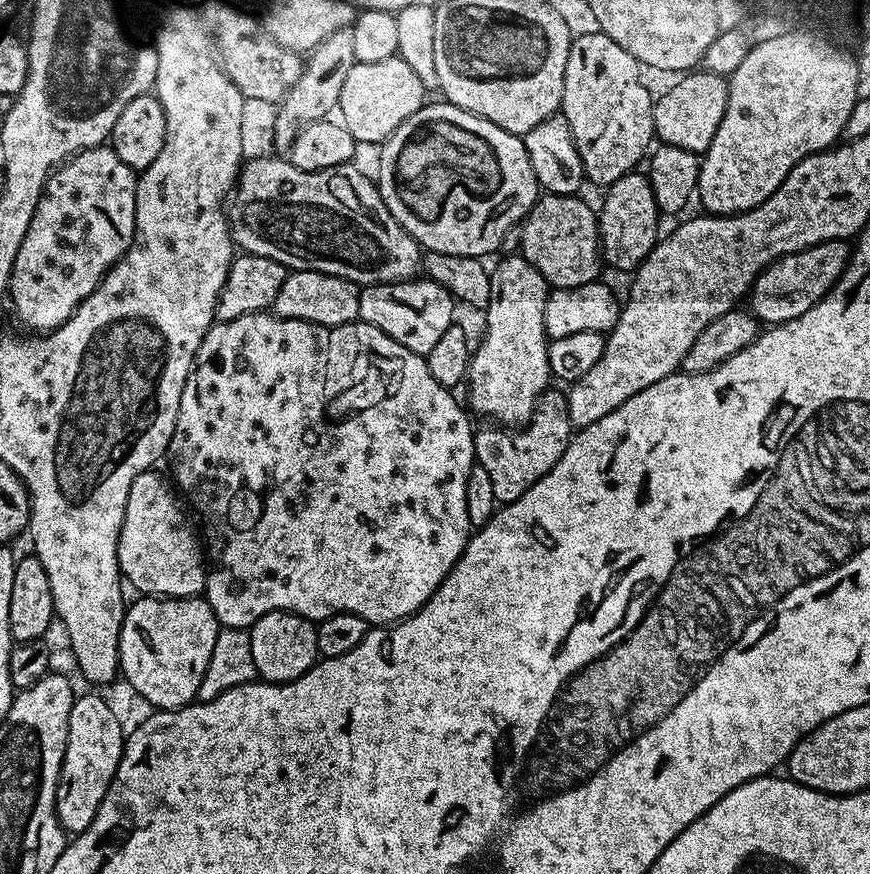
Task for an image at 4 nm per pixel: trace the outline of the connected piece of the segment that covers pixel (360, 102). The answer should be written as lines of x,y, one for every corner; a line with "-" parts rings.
399,55
386,58
386,62
358,62
352,67
350,74
346,74
338,116
344,129
356,139
357,145
380,146
390,134
394,134
394,130
398,130
398,126
402,126
402,122
406,122
406,118
424,107
424,96
426,90
418,74
414,74
414,70
410,70
410,66
406,66

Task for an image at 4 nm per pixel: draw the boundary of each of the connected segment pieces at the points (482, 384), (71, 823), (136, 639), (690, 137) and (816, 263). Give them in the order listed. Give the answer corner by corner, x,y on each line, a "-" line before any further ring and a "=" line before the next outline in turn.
506,256
499,262
501,264
490,272
484,335
468,362
467,407
473,413
497,420
500,426
524,426
531,420
544,393
549,391
548,380
553,379
548,353
550,339
544,321
550,289
542,274
538,274
524,256
=
100,694
75,697
70,710
66,734
66,754
60,771
60,786
56,790
56,818
65,833
79,834
94,822
102,798
116,777
124,753
126,730
114,718
=
141,595
127,605
124,621
120,627
119,671
139,694
156,710
185,708
197,699
200,683
206,674
210,654
214,654
214,642
220,633
221,624
210,610
207,600
199,596
150,596
=
703,70
693,71
677,80
680,81
661,100
659,97
653,103
652,131
660,144
703,154
707,152
714,134
718,134
722,114
726,114
728,81
723,76
=
827,240
821,244
814,245
813,248
807,248
801,252
795,252
789,256
784,256
780,260
774,261
772,267
764,269
756,278
755,284
752,285
750,293
750,311
757,321
763,322
765,325
775,326
777,324
785,324
787,320
798,318
802,314
806,314
806,310
810,310
810,306
817,304
824,295
835,288
840,280
840,275
848,266
850,259
850,248
843,240

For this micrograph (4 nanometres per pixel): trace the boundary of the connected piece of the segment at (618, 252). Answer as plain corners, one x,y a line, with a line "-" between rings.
633,170
612,184
607,185
604,196
604,205
598,208
598,239
600,242
600,255
603,263
620,272
635,273
636,269
648,259
648,255
658,243
656,236
656,223
662,220
654,202
654,190
650,186
647,175
643,171

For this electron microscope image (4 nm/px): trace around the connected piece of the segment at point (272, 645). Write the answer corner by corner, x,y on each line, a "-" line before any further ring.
271,612
258,618
248,632
257,677
270,684
290,684
317,663
316,624
292,612

